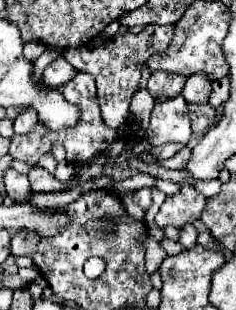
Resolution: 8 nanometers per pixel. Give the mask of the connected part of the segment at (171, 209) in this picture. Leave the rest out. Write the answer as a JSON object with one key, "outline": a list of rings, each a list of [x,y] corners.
{"outline":[[[181,183],[181,193],[169,195],[165,203],[161,205],[159,213],[155,215],[155,223],[159,227],[181,227],[185,223],[193,223],[199,219],[203,207],[205,207],[205,195],[201,195],[195,187],[189,183]]]}

